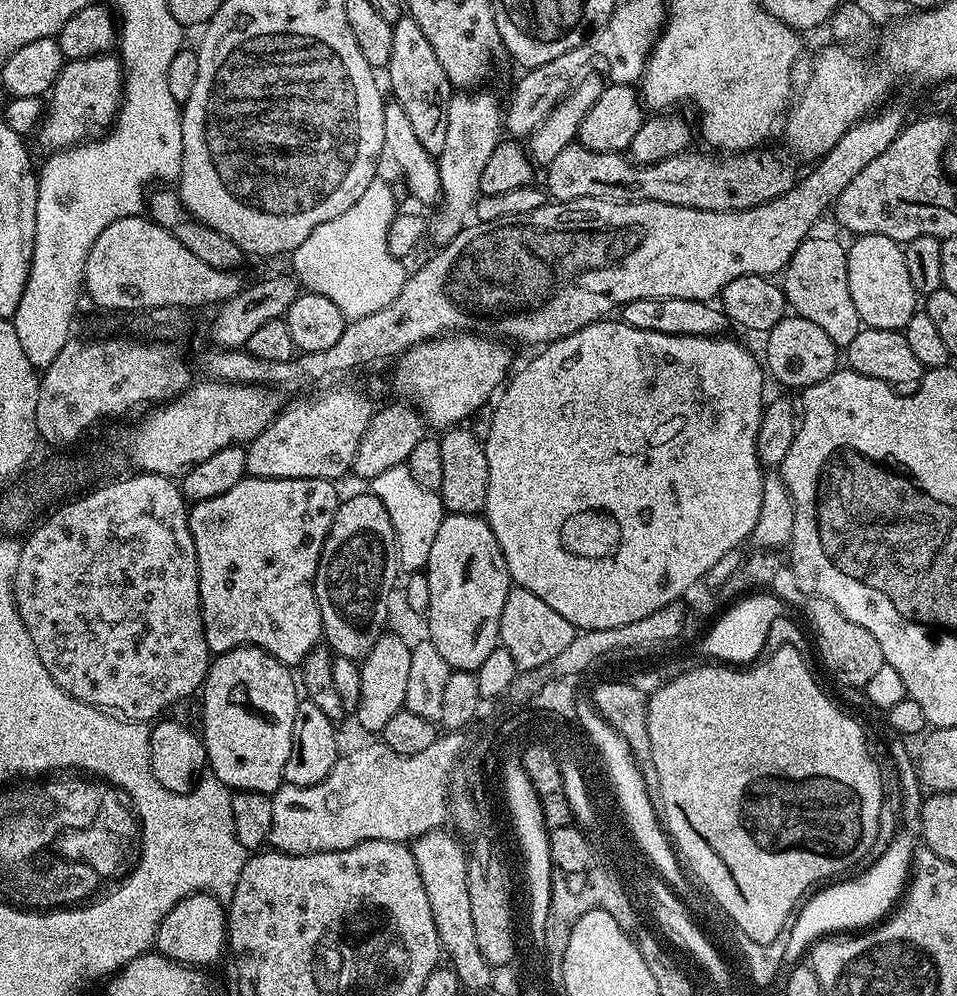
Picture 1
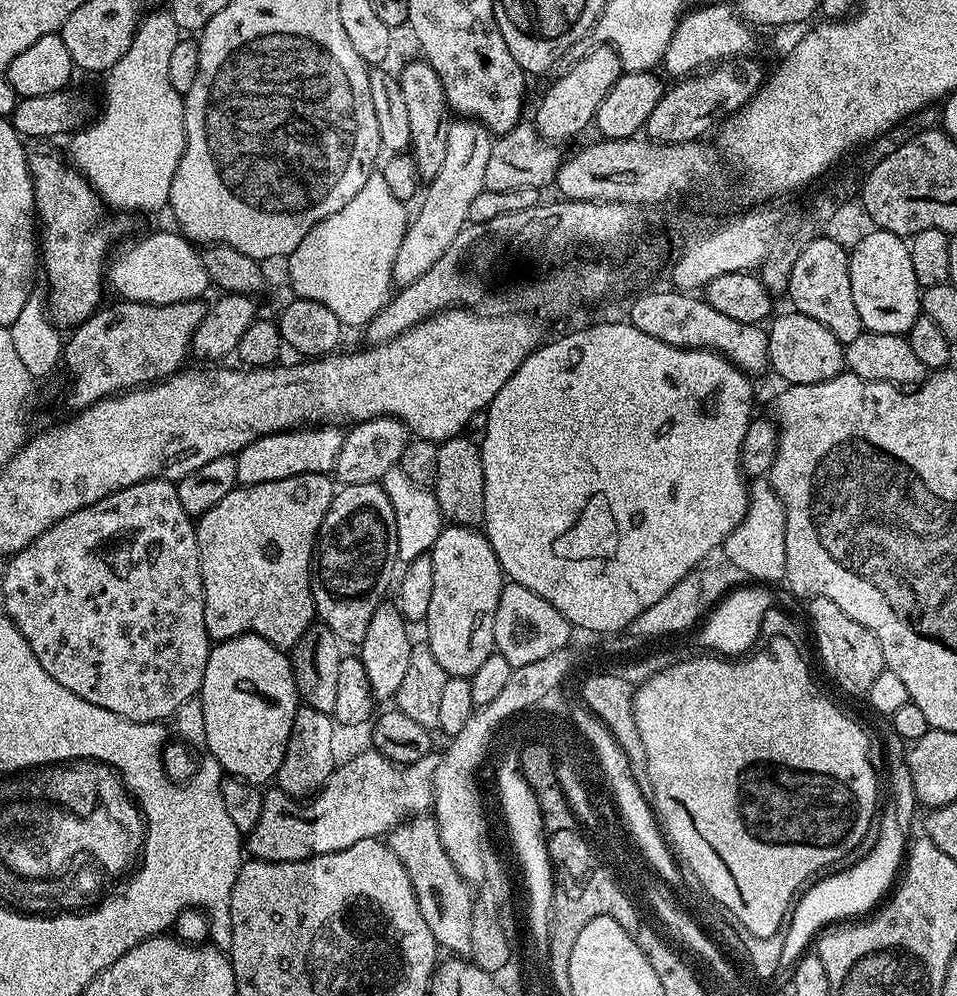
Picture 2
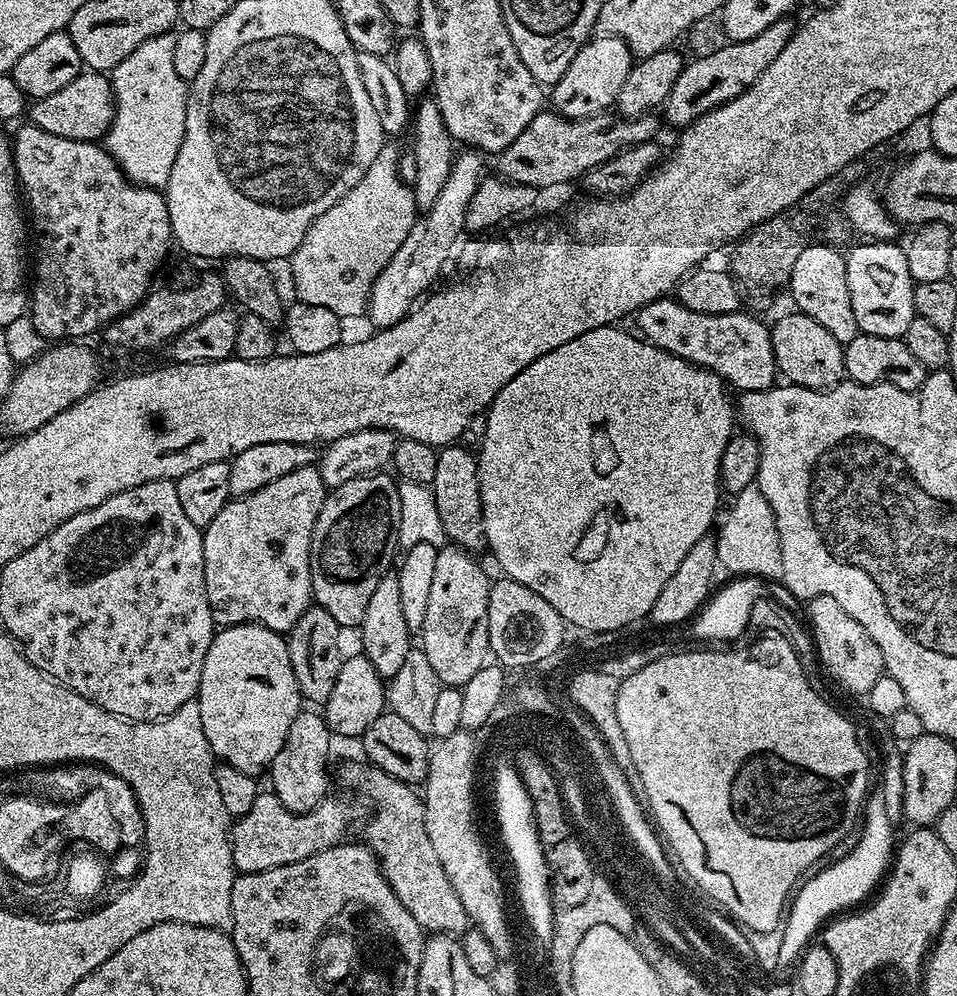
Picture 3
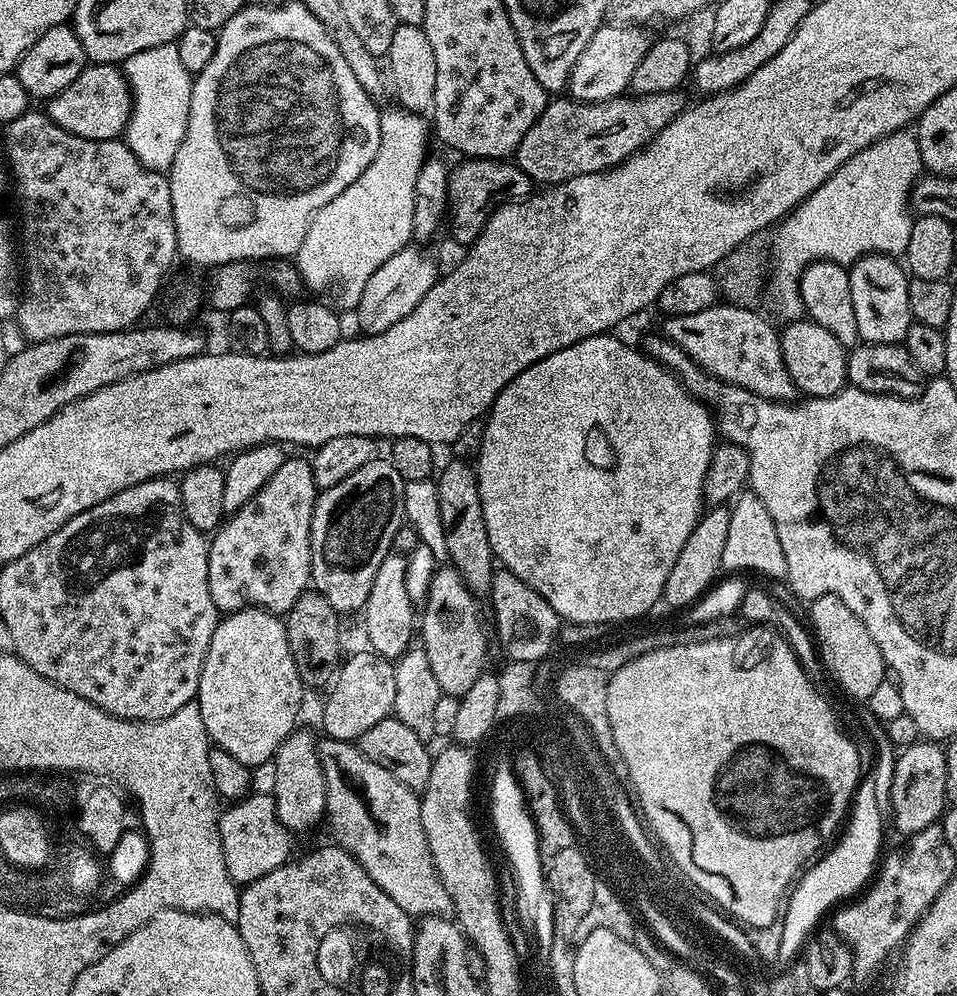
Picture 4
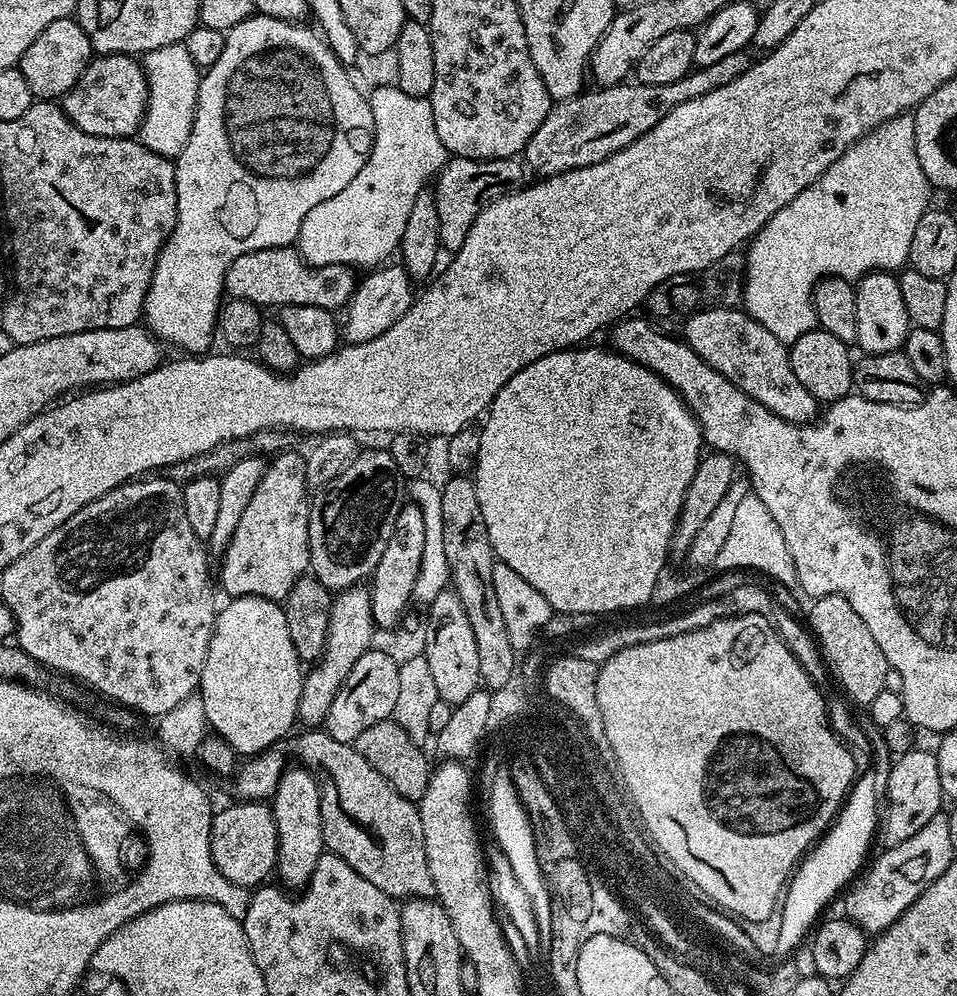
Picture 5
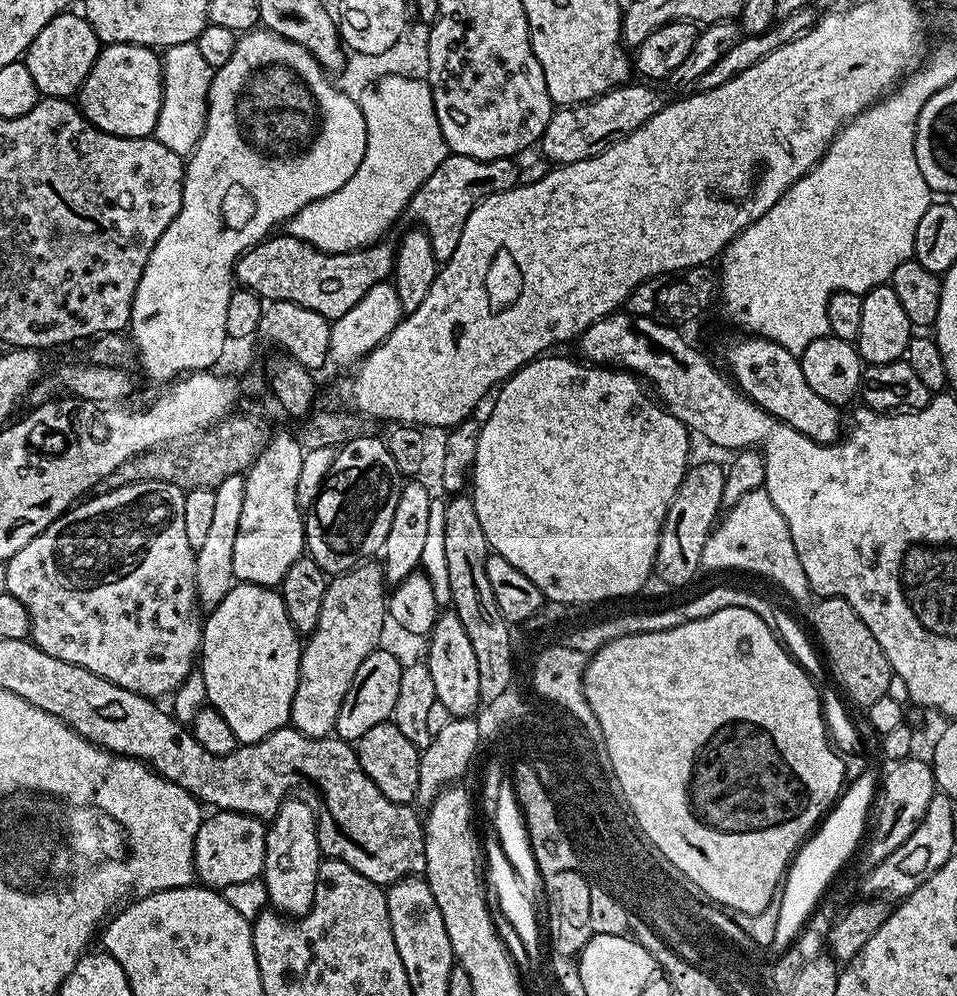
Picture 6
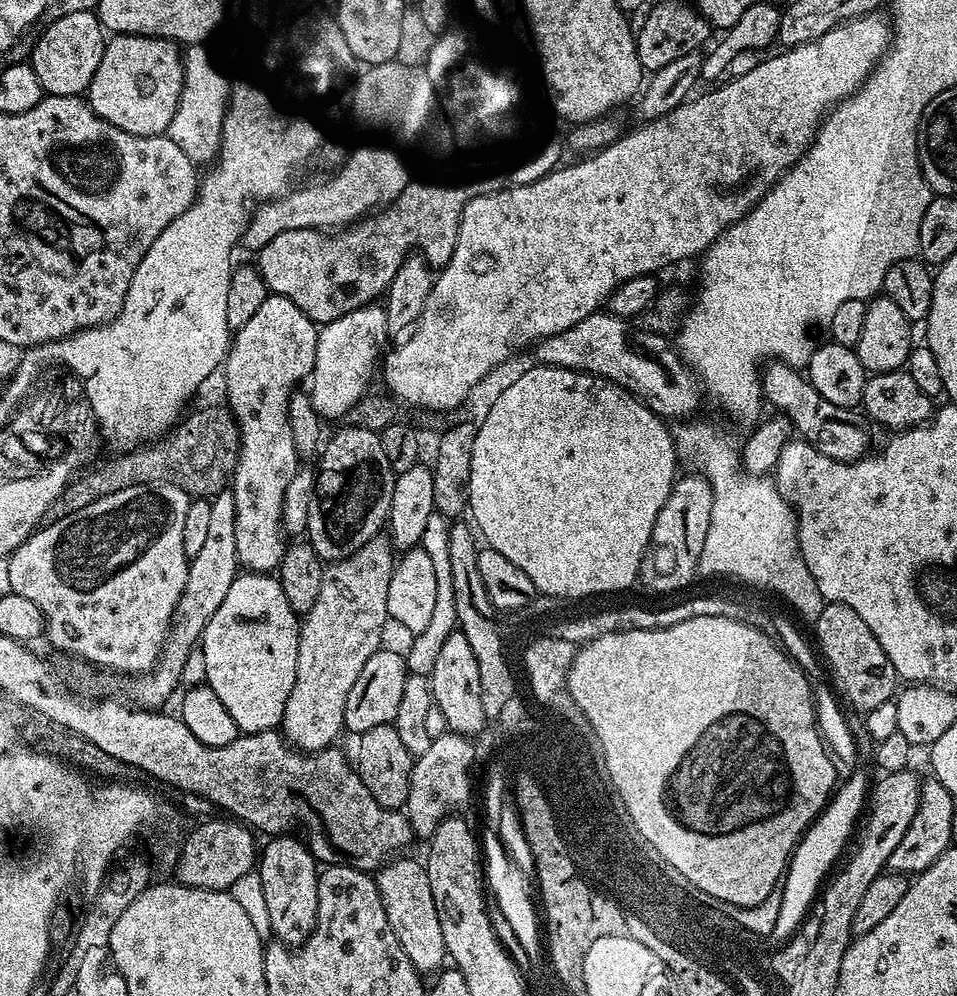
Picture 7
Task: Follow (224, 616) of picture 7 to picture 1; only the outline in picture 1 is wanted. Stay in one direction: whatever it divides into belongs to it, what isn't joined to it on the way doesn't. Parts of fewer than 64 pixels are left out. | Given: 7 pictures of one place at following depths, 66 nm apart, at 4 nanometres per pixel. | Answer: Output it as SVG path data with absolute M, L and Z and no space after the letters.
M245 646L219 653L209 663L208 677L202 685L204 696L204 754L211 775L237 792L271 794L284 783L286 758L290 758L292 738L296 734L294 710L298 703L298 684L289 665L278 662L269 652Z

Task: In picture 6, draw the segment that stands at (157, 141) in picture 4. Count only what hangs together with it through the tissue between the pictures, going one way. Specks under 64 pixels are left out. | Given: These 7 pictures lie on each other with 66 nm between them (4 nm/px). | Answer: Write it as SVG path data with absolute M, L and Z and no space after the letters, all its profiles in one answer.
M193 42L182 46L170 46L163 53L164 93L158 114L154 138L168 144L170 150L181 154L191 153L204 133L204 119L208 113L208 91L212 85L214 69L202 58Z

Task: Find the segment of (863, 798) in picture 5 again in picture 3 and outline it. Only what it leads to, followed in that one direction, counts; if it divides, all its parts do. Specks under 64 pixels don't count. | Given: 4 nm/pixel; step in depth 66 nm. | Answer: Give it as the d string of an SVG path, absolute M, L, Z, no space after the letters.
M863 709L862 711L862 718L863 720L868 723L869 728L867 728L870 731L870 734L876 738L879 739L879 750L880 755L883 760L882 762L882 768L883 768L883 782L881 785L881 789L877 795L875 795L875 799L872 800L870 803L870 807L868 809L868 822L866 826L864 827L865 834L863 835L862 842L859 843L859 845L856 846L855 851L853 854L849 855L846 860L844 860L843 863L838 863L835 866L830 866L830 870L826 871L823 876L820 876L819 879L815 879L812 882L809 882L806 889L804 889L802 897L800 897L798 903L795 905L795 911L792 913L791 916L791 923L789 923L787 929L787 935L785 936L784 945L781 950L780 958L779 958L779 969L780 970L786 970L789 968L789 965L792 963L792 965L800 958L801 954L803 953L804 949L808 946L809 942L815 937L813 936L814 932L816 933L821 929L821 926L828 920L831 919L834 915L837 915L840 911L851 909L852 907L855 907L856 905L859 905L860 903L863 903L862 901L868 894L869 896L875 891L875 888L881 883L881 880L883 879L883 876L887 873L893 852L894 852L894 845L896 842L896 837L894 838L894 830L892 828L892 820L899 819L899 816L901 815L901 812L903 811L903 808L901 806L902 802L902 770L901 766L903 764L903 751L901 748L901 745L898 740L896 740L893 736L893 732L889 728L888 720L882 718L880 714L874 714L873 711L866 709Z

